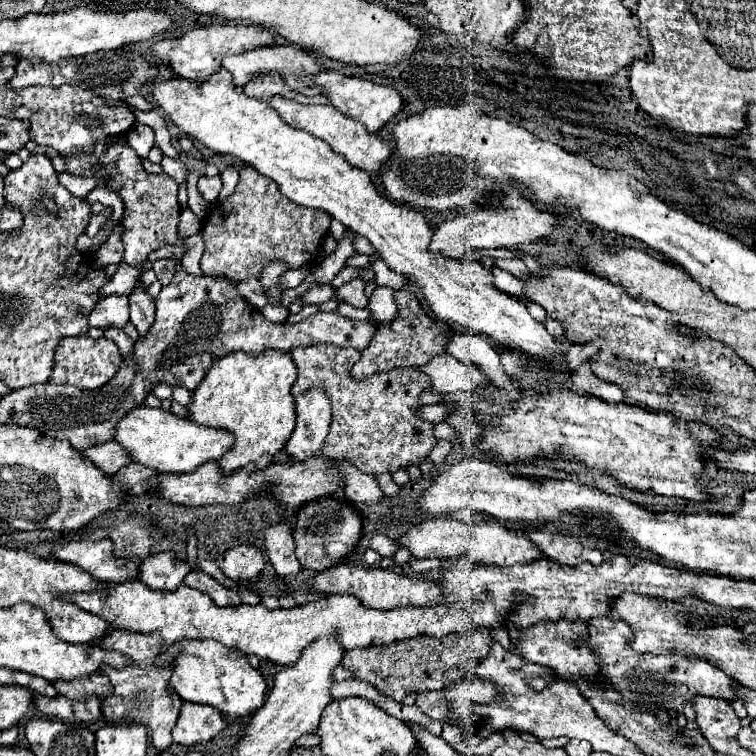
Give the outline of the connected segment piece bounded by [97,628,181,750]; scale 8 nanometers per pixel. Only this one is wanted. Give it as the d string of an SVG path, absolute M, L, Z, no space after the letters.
M109 628L109 632L105 634L105 640L101 640L101 644L97 644L97 646L121 652L123 656L129 656L133 660L133 664L129 668L121 668L121 670L101 668L103 674L109 676L109 680L113 684L113 692L109 696L101 698L101 710L105 712L105 720L115 722L115 724L123 724L123 722L145 724L151 730L155 748L165 750L173 742L171 728L175 726L175 722L179 718L181 698L169 688L169 678L171 678L169 670L171 668L153 666L153 660L161 654L159 636L157 634L145 636L145 634L137 634L137 632L129 632L129 630Z

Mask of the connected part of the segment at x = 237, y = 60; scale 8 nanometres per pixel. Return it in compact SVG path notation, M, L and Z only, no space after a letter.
M273 46L273 48L255 48L251 52L243 52L243 54L237 54L237 56L225 56L223 58L223 68L227 68L233 76L233 84L237 84L237 88L245 86L251 78L259 76L259 74L267 74L267 72L279 72L287 86L305 94L305 96L315 96L319 94L317 88L313 88L309 84L309 80L313 76L317 76L317 72L325 72L327 68L323 68L309 52L301 50L301 48L295 48L295 46Z

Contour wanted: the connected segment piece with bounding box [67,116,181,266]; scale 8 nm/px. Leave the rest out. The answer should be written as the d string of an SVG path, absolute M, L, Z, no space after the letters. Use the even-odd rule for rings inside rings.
M83 116L85 124L89 126L91 134L99 138L95 150L91 154L81 154L81 156L73 156L67 160L67 172L75 174L75 176L95 176L95 178L103 178L103 176L111 176L111 182L101 182L99 186L111 186L117 188L123 202L125 202L125 212L123 212L123 226L127 228L123 234L123 246L125 246L125 254L123 254L123 262L127 262L129 266L139 266L143 262L147 262L149 252L165 246L165 244L173 244L177 242L177 222L179 222L179 214L181 214L181 206L177 202L177 182L161 172L161 174L147 174L141 166L141 158L135 154L135 150L127 144L127 142L117 142L111 148L105 150L105 142L109 138L103 136L101 124L99 120L93 120L89 116ZM101 162L103 168L95 170L93 166Z

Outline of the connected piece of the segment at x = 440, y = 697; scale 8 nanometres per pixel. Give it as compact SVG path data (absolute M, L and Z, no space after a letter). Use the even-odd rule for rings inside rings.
M433 690L433 692L421 692L417 694L417 706L433 720L447 720L447 700L445 690Z

